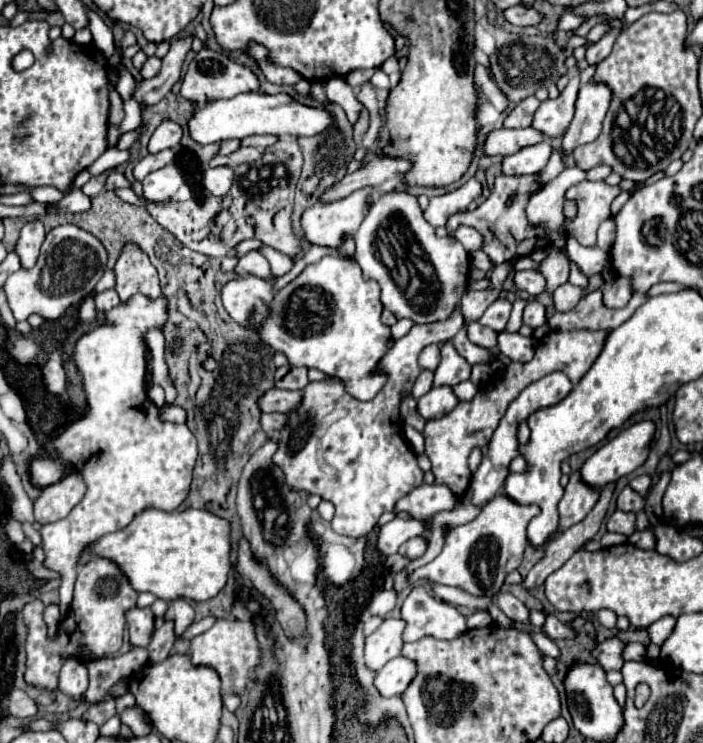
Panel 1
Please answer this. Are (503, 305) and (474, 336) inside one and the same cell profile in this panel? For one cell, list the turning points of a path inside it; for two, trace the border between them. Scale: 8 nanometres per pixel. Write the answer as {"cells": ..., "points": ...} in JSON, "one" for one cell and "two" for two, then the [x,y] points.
{"cells":"two","points":[[478,320],[478,322],[481,325],[494,329],[498,334]]}

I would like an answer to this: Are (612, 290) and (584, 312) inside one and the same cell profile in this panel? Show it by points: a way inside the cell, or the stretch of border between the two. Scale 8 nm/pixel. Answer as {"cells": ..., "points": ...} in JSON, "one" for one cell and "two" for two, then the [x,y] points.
{"cells":"two","points":[[600,290],[602,291],[603,305],[609,309],[622,309],[625,305],[628,305],[634,292]]}

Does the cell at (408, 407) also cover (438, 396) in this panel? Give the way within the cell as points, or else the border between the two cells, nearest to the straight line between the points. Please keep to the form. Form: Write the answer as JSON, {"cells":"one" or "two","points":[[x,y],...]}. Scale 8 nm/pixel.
{"cells":"two","points":[[417,400],[418,412],[427,421]]}

